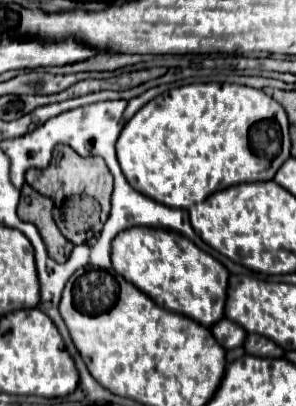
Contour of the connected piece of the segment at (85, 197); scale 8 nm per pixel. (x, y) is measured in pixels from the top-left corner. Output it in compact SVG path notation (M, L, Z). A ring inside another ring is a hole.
M56 145L46 169L28 169L26 183L38 193L54 199L54 221L62 235L74 245L84 245L94 233L102 231L110 215L112 175L100 157L80 157L68 145Z

